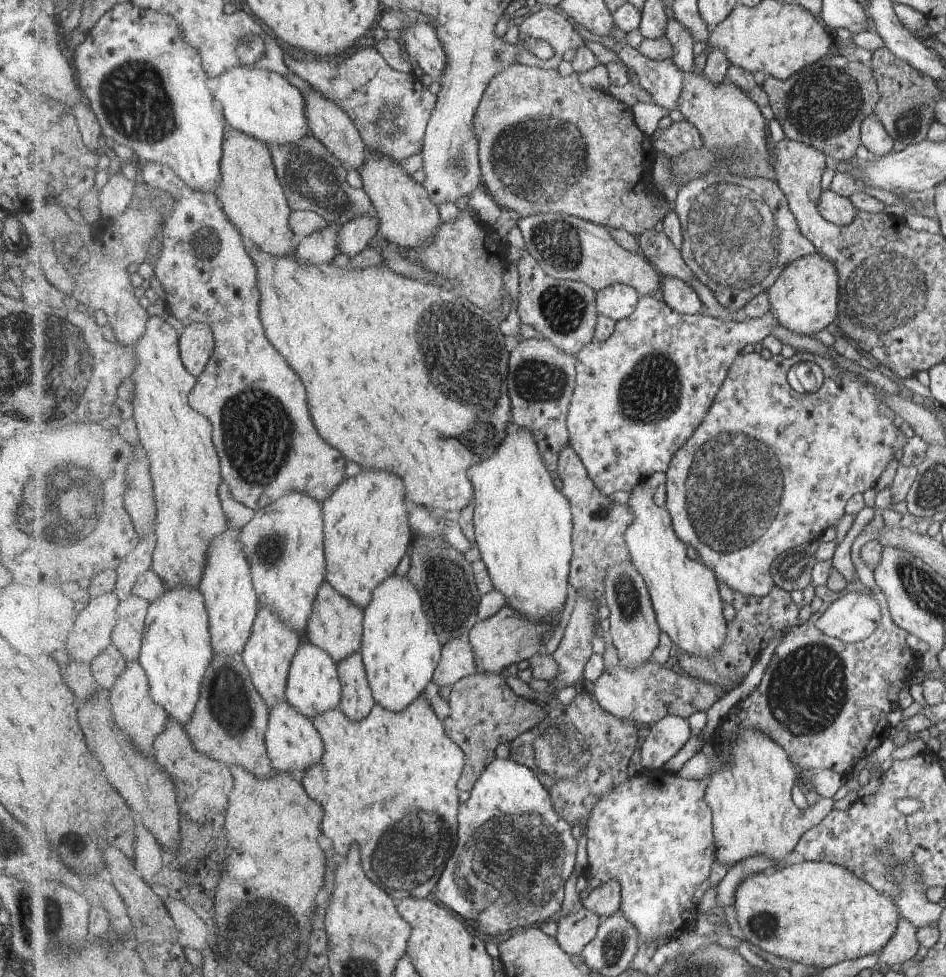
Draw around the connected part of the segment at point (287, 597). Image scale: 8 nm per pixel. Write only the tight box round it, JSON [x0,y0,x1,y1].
[240,491,326,632]

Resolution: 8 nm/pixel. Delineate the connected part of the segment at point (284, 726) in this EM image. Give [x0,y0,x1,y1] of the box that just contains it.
[266,701,324,772]

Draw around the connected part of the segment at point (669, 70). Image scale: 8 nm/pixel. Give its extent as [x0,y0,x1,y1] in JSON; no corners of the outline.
[621,45,685,111]

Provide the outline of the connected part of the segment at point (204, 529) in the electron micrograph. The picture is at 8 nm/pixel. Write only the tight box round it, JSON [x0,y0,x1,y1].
[131,315,229,588]

